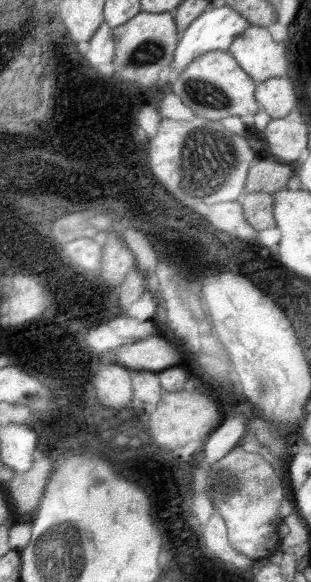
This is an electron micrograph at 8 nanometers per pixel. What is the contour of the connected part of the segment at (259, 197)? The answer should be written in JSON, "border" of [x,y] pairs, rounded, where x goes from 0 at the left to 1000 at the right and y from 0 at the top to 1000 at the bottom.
{"border":[[[788,332],[768,349],[781,352],[788,380],[833,400],[839,393],[884,390],[878,332]]]}

